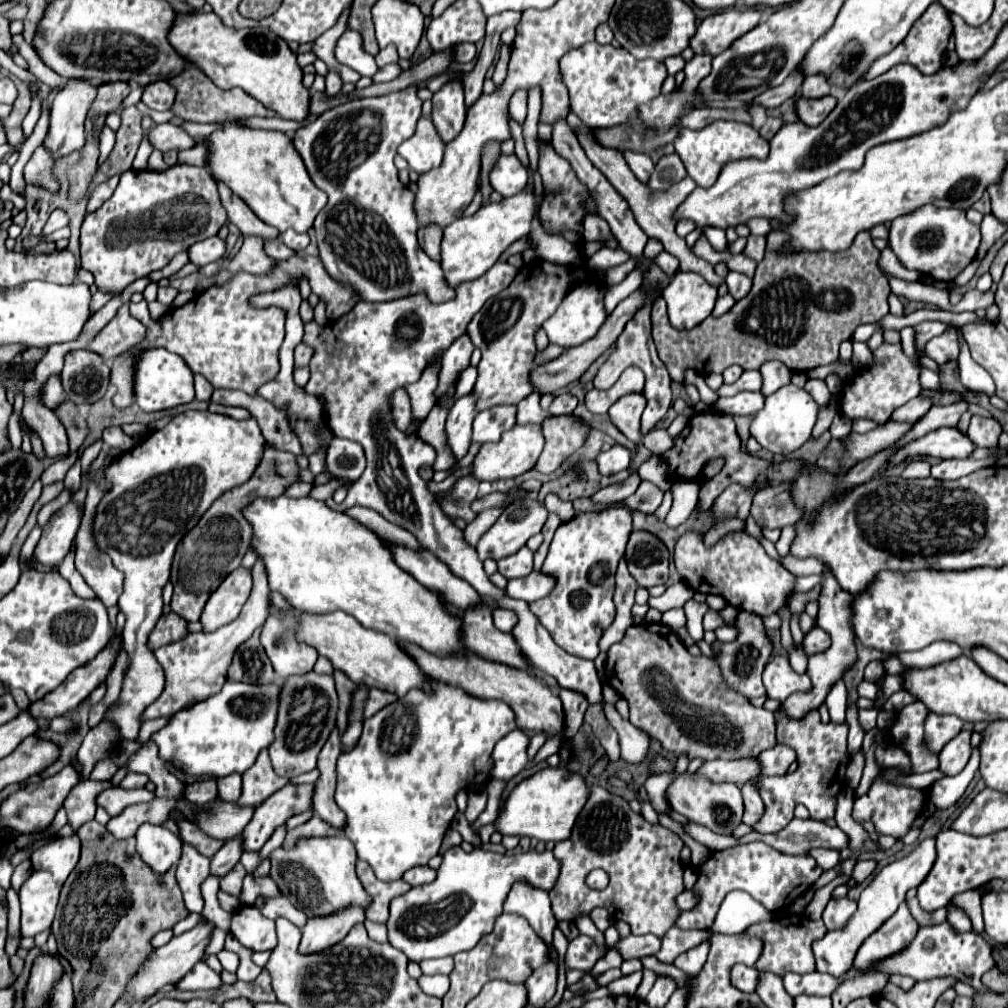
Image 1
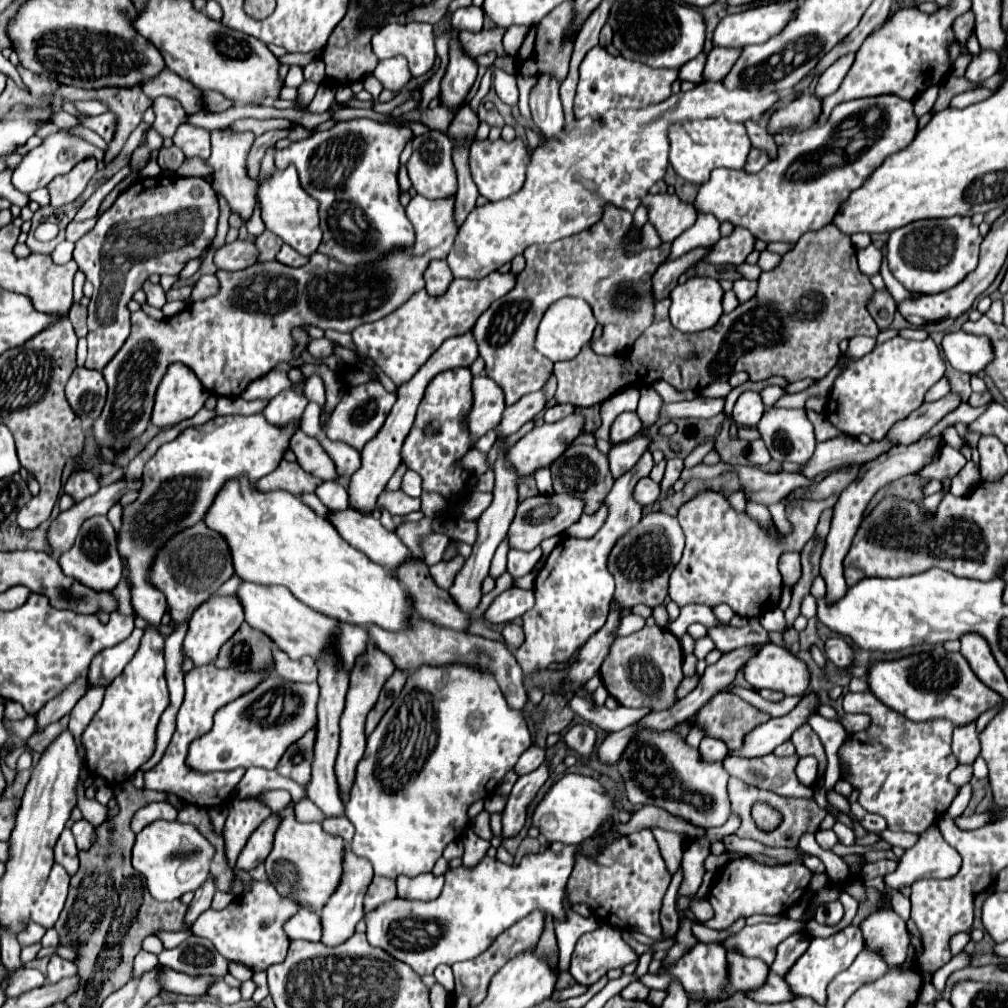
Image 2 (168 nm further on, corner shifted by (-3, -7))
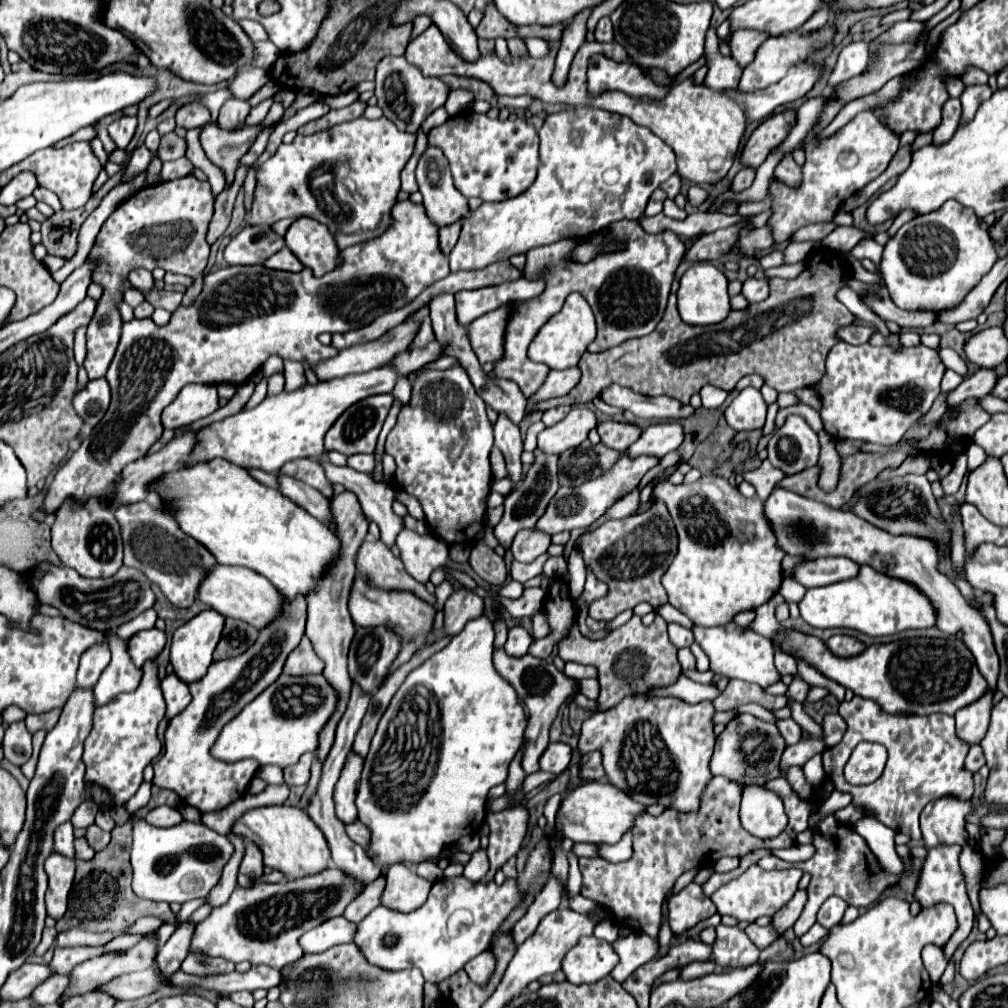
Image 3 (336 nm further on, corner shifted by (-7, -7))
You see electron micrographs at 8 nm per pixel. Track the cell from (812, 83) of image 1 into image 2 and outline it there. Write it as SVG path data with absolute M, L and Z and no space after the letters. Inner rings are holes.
M854 52L844 54L844 56L840 56L828 70L824 70L824 74L822 74L820 80L818 80L818 86L816 86L816 92L814 92L814 94L816 94L818 98L824 98L824 96L830 96L832 92L836 92L838 86L842 84L842 80L846 78L850 66L854 64L854 58L856 58Z

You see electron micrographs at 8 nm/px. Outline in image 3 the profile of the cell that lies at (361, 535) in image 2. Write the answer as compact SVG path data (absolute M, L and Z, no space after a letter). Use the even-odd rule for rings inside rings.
M278 474L278 480L280 480L280 492L284 496L294 500L298 506L306 508L320 522L332 526L332 510L330 510L332 500L330 498L326 498L324 494L320 494L318 490L310 486L304 486L304 482L296 482L294 478Z

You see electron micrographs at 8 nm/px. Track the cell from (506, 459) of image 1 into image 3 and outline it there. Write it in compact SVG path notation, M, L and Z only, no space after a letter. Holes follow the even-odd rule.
M574 406L564 420L538 434L538 448L544 454L560 456L564 450L580 446L592 428L596 428L594 412L584 406Z

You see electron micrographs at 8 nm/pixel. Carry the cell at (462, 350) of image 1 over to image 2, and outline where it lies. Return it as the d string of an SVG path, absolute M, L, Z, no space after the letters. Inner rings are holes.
M468 368L446 370L432 378L424 398L418 406L414 426L402 444L402 462L408 470L414 470L422 478L424 492L440 494L448 504L458 502L466 496L466 484L472 472L462 468L458 462L472 448L472 432L468 430L468 414L472 410L472 372Z

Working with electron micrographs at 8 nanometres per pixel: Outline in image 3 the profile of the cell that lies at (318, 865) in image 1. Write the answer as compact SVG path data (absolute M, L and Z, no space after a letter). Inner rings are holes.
M266 806L250 810L232 826L232 832L246 840L254 840L264 854L264 866L282 872L288 880L318 874L330 864L330 850L322 830L298 806Z

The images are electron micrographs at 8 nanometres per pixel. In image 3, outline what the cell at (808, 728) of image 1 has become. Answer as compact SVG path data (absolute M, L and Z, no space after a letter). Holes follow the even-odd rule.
M714 776L704 794L698 812L676 812L664 810L662 816L654 818L650 814L638 814L634 822L634 854L630 860L612 864L608 860L578 860L582 872L582 896L594 900L606 908L612 918L634 932L644 932L648 936L658 934L662 918L662 902L666 892L674 886L676 878L686 870L714 864L722 856L746 856L756 848L790 848L796 844L796 834L808 828L808 818L812 814L812 802L802 800L784 778L774 778L766 782L766 788L780 794L784 809L788 814L786 830L772 840L760 840L740 826L738 810L744 786L740 782L728 782L724 776Z

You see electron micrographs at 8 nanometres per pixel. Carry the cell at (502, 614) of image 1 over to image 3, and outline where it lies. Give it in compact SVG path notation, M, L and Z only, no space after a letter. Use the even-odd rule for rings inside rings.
M514 626L510 632L508 632L508 642L504 646L504 650L510 654L510 656L524 656L528 652L528 646L532 642L532 634L528 630L524 630L522 626Z

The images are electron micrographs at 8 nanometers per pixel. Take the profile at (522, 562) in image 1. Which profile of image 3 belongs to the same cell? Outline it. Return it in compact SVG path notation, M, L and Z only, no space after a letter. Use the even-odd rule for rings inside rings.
M520 530L512 542L512 556L518 562L530 564L534 562L540 554L544 554L550 546L550 536L540 534L538 530Z

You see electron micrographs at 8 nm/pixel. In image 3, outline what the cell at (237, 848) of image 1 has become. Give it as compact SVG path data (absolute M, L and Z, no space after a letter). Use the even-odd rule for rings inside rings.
M184 920L178 924L176 932L170 936L170 940L158 950L158 958L156 958L156 966L160 968L162 974L172 974L180 968L182 960L186 958L188 950L190 950L190 940L194 934L194 922Z

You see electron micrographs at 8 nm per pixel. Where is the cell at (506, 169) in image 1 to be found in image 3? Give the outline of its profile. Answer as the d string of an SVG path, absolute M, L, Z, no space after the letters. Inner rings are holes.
M462 112L452 118L448 118L442 126L436 126L428 132L428 142L432 146L438 146L444 150L444 156L450 162L450 170L456 182L456 188L466 196L466 198L482 198L484 202L500 202L506 198L514 198L522 194L536 178L536 168L538 168L538 134L536 130L526 124L522 118L518 120L506 120L500 122L490 120L486 114L478 112Z

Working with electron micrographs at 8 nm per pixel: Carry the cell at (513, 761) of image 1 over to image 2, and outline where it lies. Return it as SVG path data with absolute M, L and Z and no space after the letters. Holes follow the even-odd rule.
M530 746L530 748L520 756L520 760L518 760L518 764L516 764L514 770L516 770L520 776L524 776L524 774L530 774L532 770L540 768L540 766L544 764L544 760L546 760L546 750L540 748L540 746Z

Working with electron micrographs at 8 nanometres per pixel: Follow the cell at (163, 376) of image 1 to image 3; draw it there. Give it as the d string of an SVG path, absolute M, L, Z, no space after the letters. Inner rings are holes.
M188 384L180 390L168 408L162 412L162 426L164 428L180 428L188 426L198 418L210 416L218 410L218 392L216 386L210 384Z

